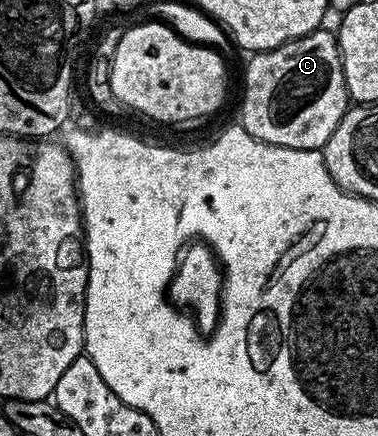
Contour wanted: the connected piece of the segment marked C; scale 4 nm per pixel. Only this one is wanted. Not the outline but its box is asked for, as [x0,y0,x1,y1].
[239,30,350,149]

